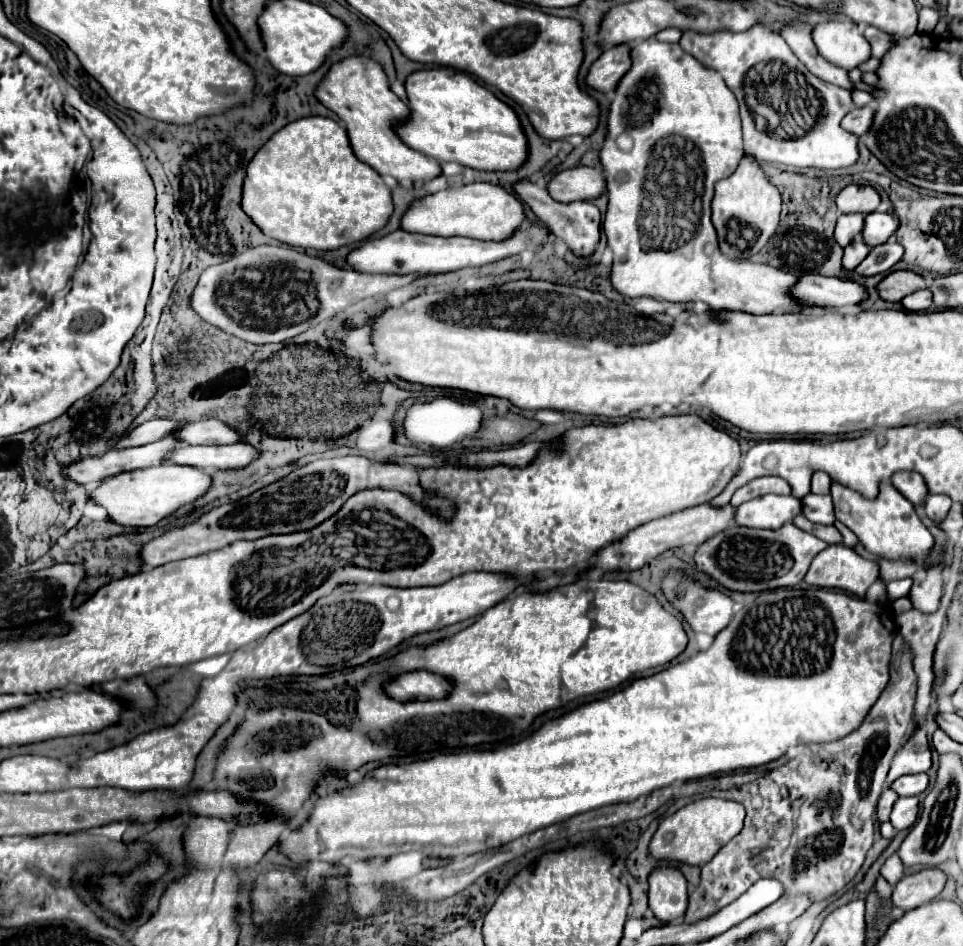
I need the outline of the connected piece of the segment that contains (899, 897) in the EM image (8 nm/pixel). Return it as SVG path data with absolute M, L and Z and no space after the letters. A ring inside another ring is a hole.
M921 868L913 874L907 874L897 882L893 892L893 904L901 910L917 908L925 902L931 902L945 888L947 874L941 868Z

